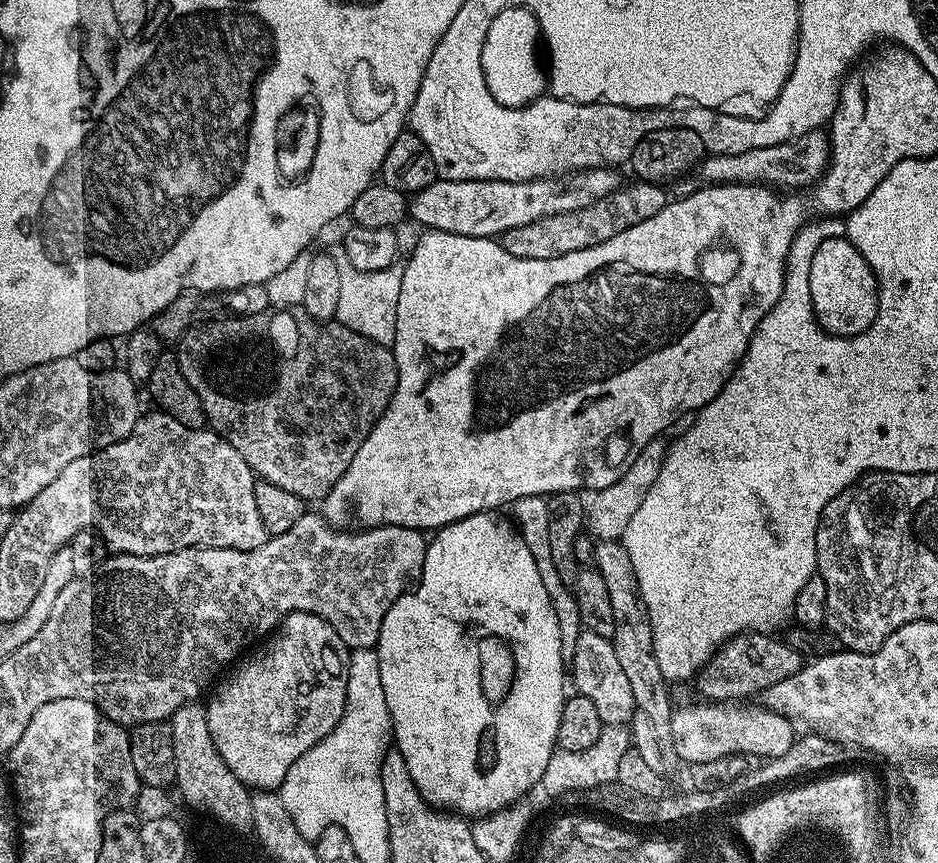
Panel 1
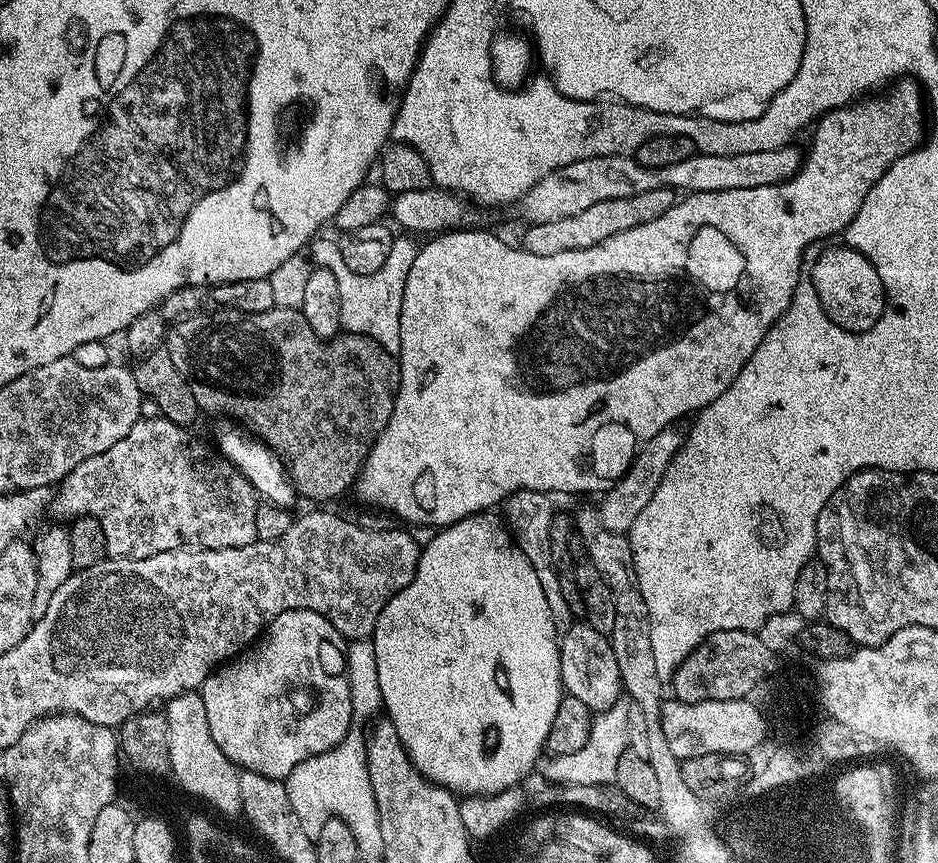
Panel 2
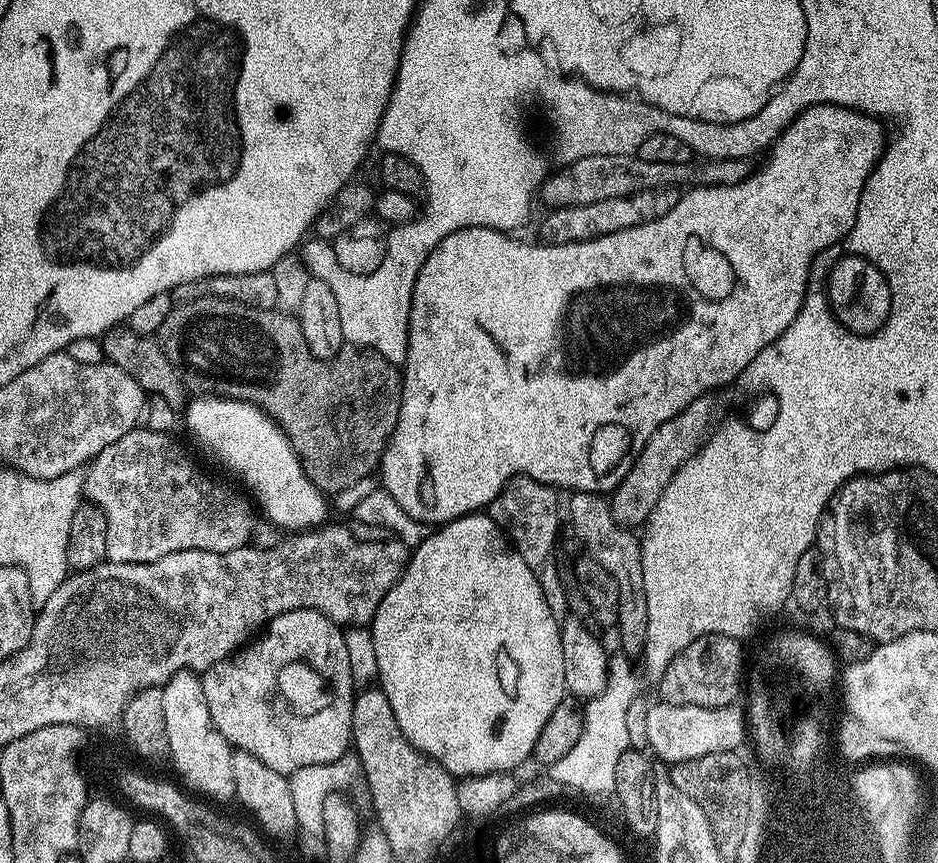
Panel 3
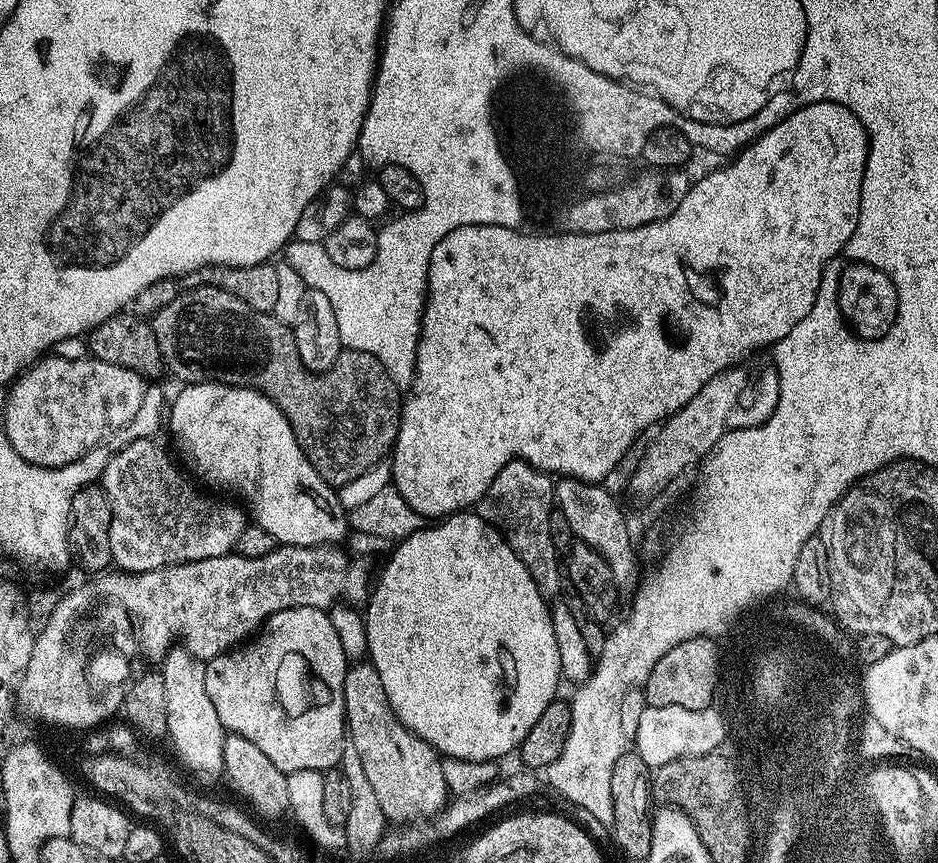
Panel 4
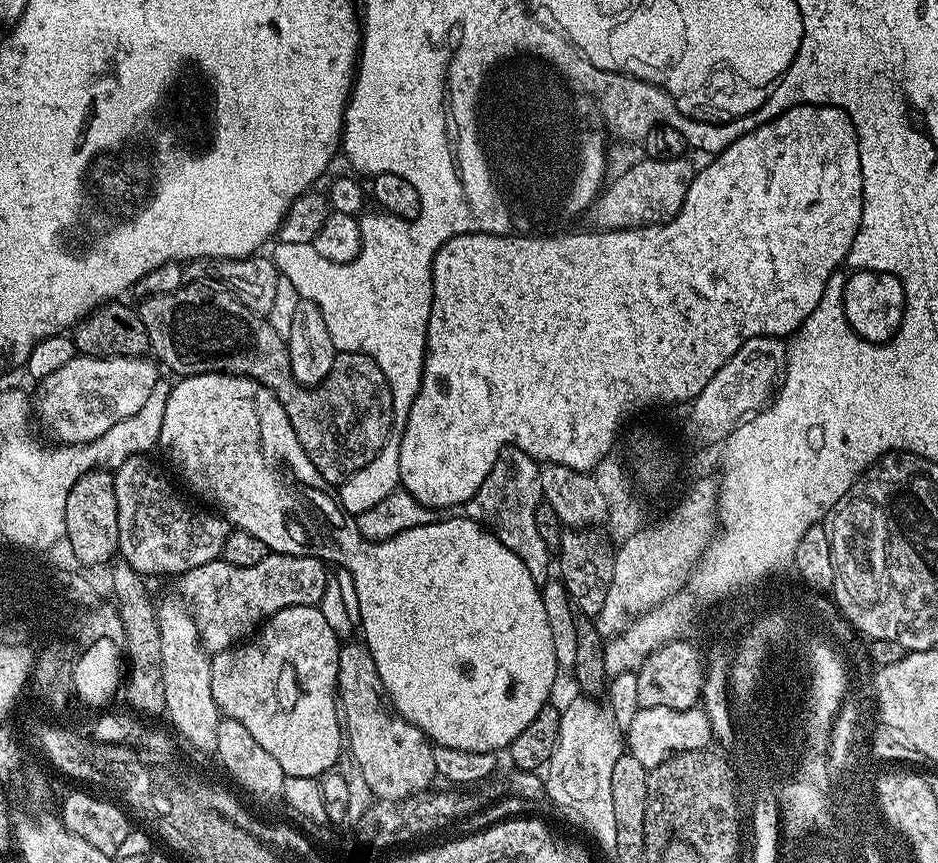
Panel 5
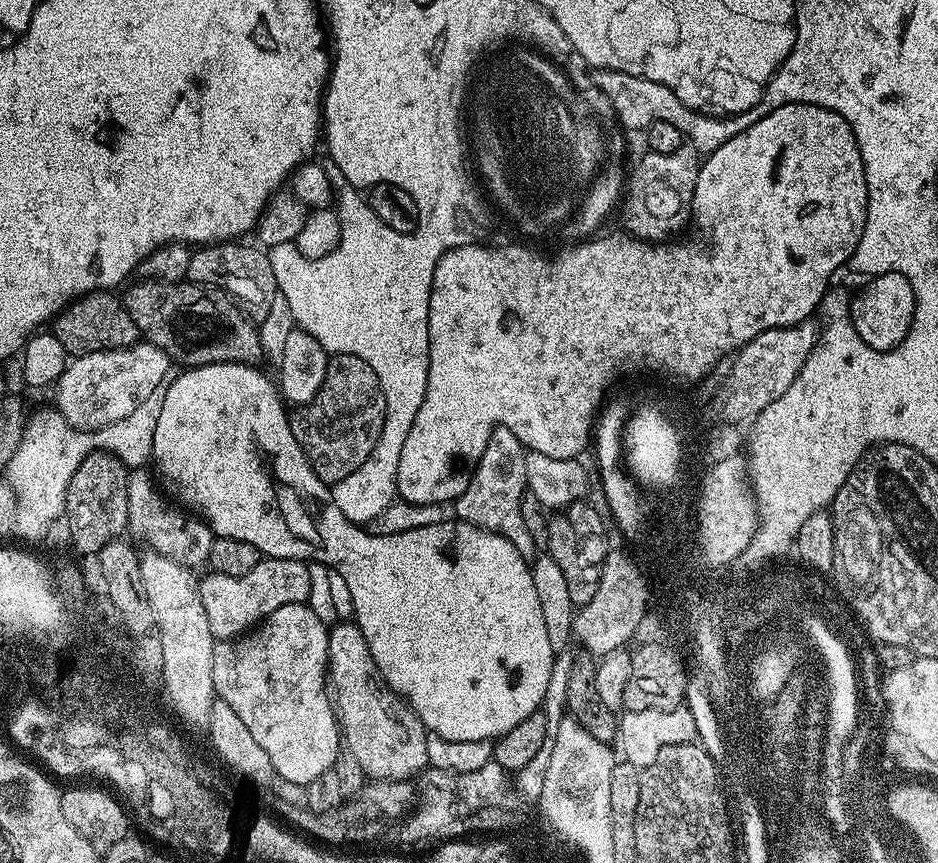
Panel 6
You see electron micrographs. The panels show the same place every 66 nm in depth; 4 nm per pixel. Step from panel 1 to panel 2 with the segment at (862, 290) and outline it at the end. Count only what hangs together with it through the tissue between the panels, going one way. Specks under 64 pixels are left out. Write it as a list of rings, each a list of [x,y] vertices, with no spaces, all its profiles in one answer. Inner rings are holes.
[[[841,246],[822,253],[812,266],[810,279],[824,307],[825,317],[847,332],[870,330],[884,312],[882,278],[878,278],[878,270],[874,270],[874,266],[858,250]]]

